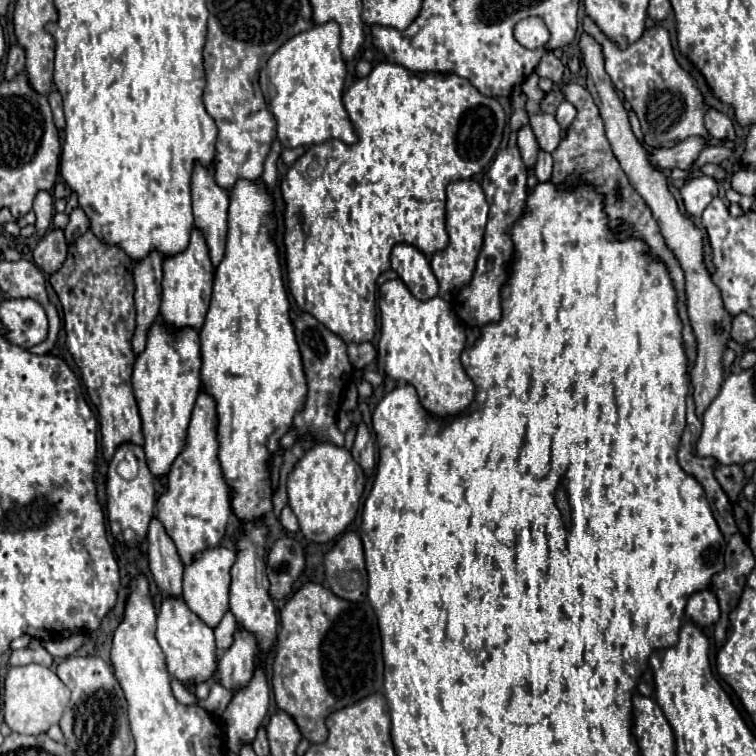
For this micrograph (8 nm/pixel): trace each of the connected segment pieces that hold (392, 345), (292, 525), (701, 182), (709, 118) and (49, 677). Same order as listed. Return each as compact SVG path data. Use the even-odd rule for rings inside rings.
M392 279L380 287L378 307L381 335L377 352L378 359L385 359L385 374L396 381L410 383L422 407L436 419L462 413L474 399L474 383L460 363L460 355L466 347L466 331L450 303L440 297L418 301L402 279Z
M286 505L284 509L282 509L282 513L280 513L280 523L282 523L282 527L286 529L286 531L292 531L292 533L296 533L298 531L298 521L296 521L296 515L292 513L292 509Z
M702 175L700 179L688 179L680 189L686 213L690 217L702 217L702 211L710 205L714 195L718 193L718 183L712 177Z
M708 109L704 115L704 123L706 123L706 129L712 137L734 141L734 125L728 115L724 115L716 109Z
M24 665L10 667L4 679L4 721L6 725L22 735L46 733L54 723L60 721L66 705L70 701L68 687L58 679L58 675L44 665Z

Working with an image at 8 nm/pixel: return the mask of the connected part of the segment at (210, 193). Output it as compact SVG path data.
M200 165L192 175L192 213L194 227L204 235L208 255L214 267L226 251L226 217L228 217L228 193L214 183L214 173Z

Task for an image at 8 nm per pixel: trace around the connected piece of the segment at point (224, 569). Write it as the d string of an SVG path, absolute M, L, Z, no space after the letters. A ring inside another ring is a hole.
M214 547L196 555L196 561L186 565L184 569L184 603L212 629L218 627L222 617L230 611L228 605L230 579L232 579L230 569L234 563L236 563L236 551L230 551L226 547Z

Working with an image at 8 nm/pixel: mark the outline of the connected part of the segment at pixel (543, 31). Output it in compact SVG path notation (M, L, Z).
M526 17L526 19L522 19L522 21L516 23L514 37L516 37L516 41L520 45L534 50L548 43L550 31L548 31L546 23L540 17Z

